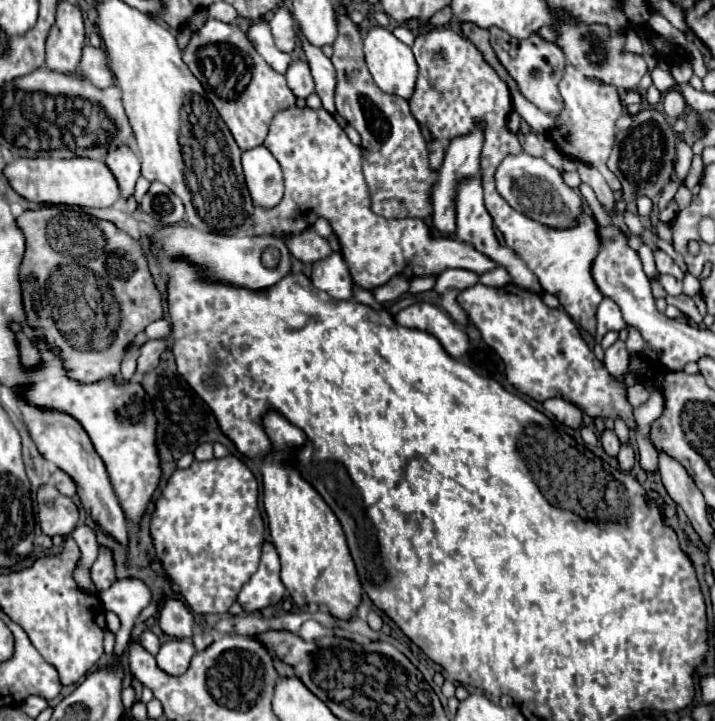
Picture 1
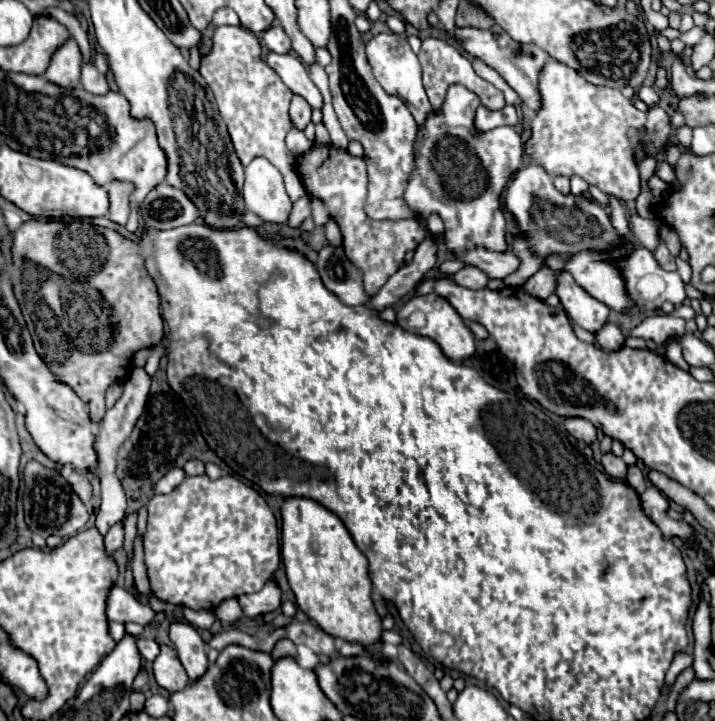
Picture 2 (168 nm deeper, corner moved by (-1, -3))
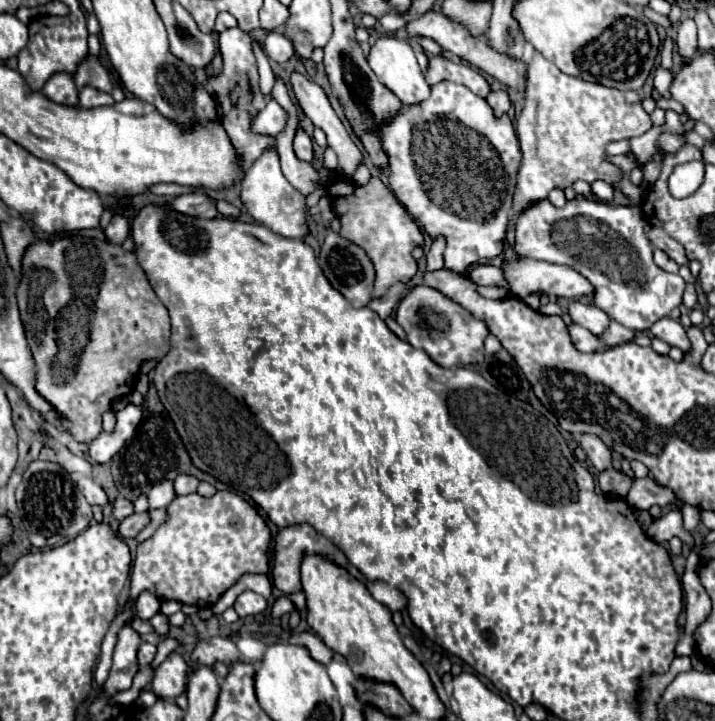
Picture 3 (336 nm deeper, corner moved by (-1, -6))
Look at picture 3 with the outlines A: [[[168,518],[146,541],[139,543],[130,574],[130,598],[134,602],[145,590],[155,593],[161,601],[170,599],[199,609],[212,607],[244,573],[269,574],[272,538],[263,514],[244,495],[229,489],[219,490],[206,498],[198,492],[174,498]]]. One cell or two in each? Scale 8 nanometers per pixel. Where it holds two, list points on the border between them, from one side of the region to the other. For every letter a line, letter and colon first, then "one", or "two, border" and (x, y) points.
A: one

